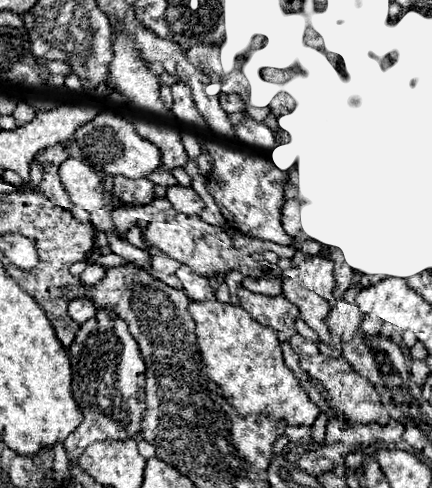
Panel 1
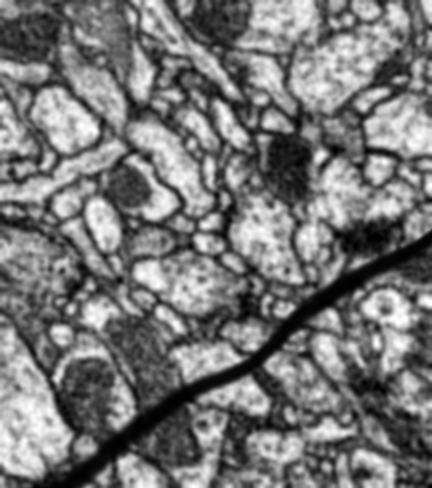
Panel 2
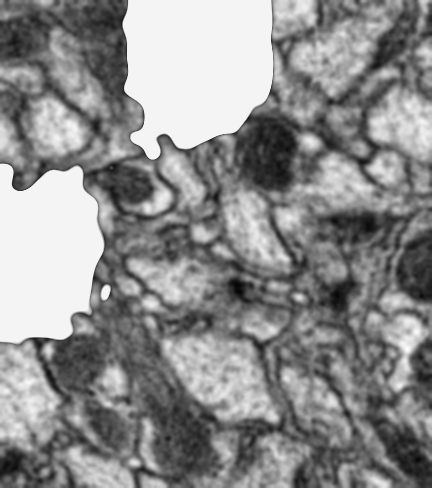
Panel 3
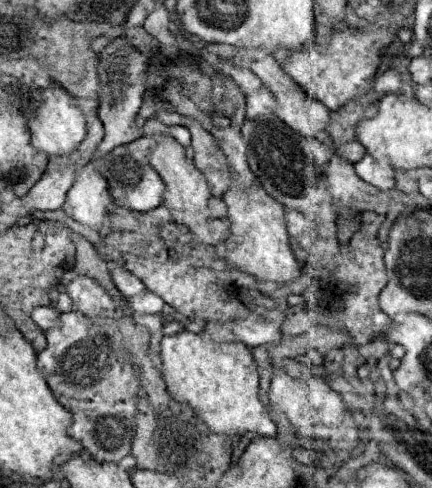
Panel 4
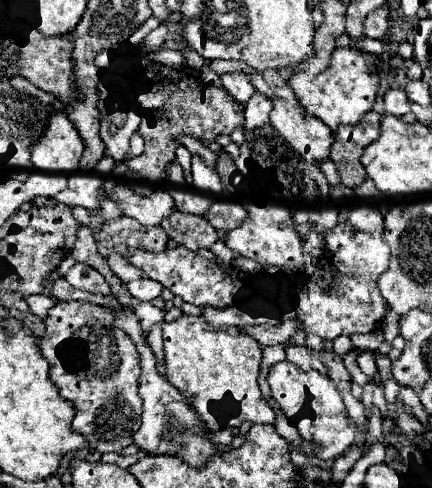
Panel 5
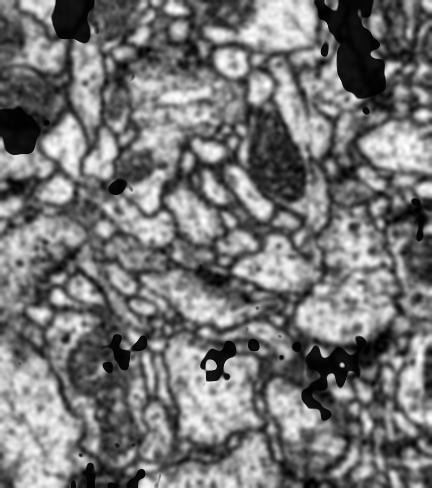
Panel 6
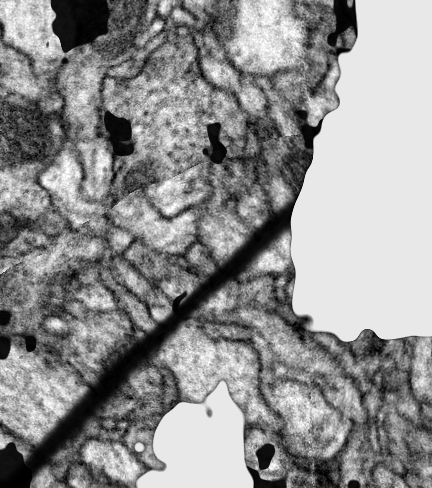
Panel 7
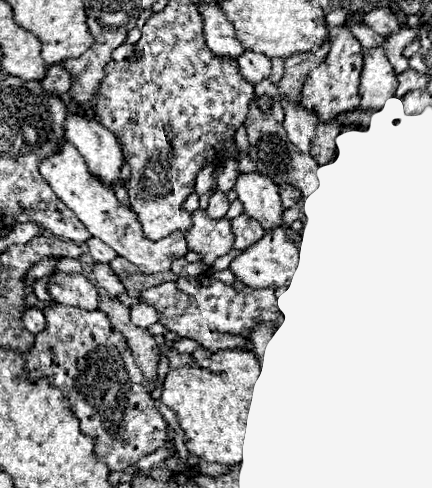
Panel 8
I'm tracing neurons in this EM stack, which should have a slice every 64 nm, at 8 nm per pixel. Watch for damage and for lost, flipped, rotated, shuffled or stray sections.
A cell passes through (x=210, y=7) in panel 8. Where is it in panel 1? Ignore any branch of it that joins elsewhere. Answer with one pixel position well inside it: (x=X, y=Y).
(x=232, y=104)

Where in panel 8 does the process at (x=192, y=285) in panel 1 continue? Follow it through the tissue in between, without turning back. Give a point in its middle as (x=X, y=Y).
(x=143, y=315)

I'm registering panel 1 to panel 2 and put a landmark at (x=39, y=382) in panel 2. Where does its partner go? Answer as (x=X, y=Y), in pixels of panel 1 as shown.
(x=55, y=359)

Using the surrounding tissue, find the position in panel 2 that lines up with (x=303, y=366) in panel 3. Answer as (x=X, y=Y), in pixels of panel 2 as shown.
(x=286, y=353)

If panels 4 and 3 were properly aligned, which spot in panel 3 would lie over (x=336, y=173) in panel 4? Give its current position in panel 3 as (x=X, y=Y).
(x=335, y=169)

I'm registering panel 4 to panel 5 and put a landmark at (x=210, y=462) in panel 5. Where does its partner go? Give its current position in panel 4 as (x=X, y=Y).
(x=210, y=474)

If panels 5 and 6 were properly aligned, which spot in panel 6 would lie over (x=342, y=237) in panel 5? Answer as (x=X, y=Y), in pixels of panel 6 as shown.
(x=343, y=253)

